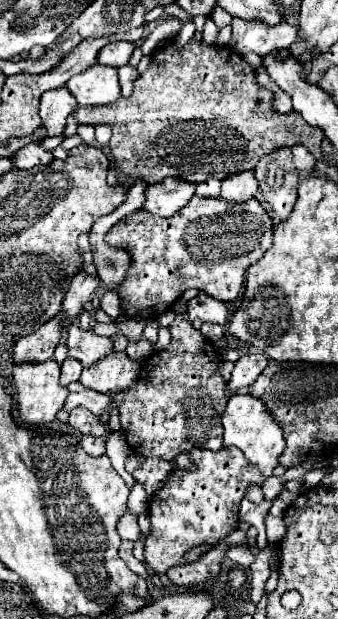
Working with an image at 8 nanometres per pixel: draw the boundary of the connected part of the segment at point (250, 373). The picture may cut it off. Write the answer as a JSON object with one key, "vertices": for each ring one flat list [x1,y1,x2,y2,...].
{"vertices":[[263,353,257,355,241,355,239,361,235,363,235,369,231,373,231,381,229,381,229,389,239,389,239,387,249,387,255,377,267,367,269,359]]}

